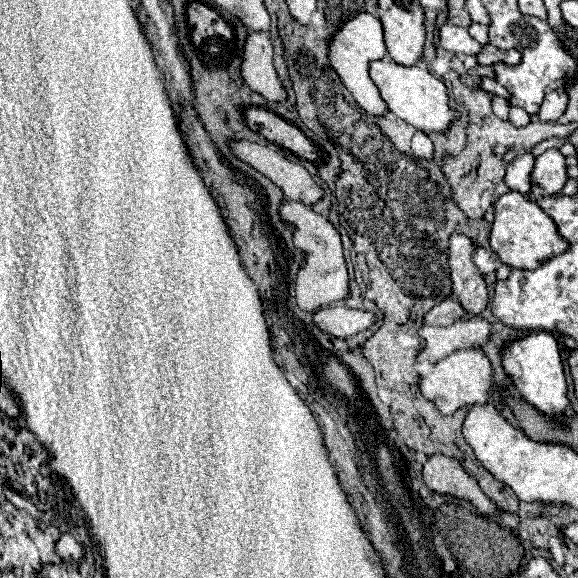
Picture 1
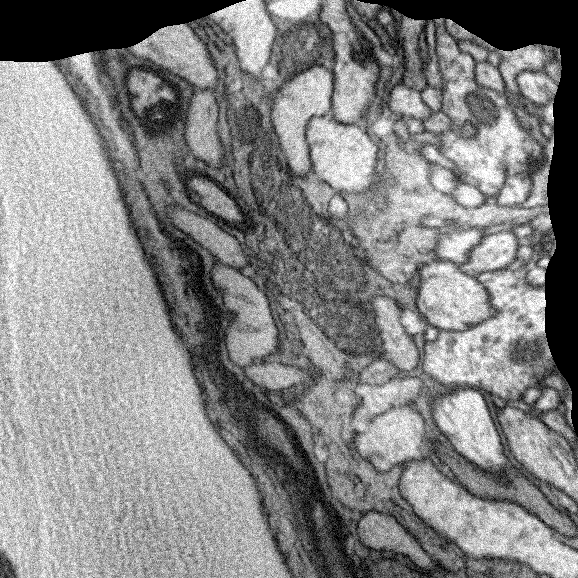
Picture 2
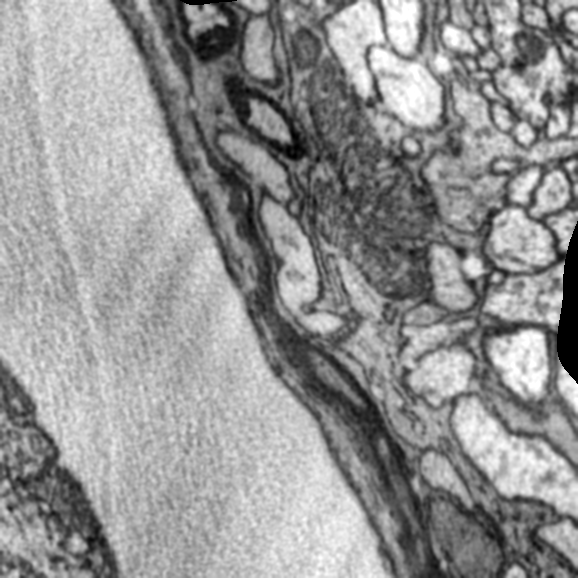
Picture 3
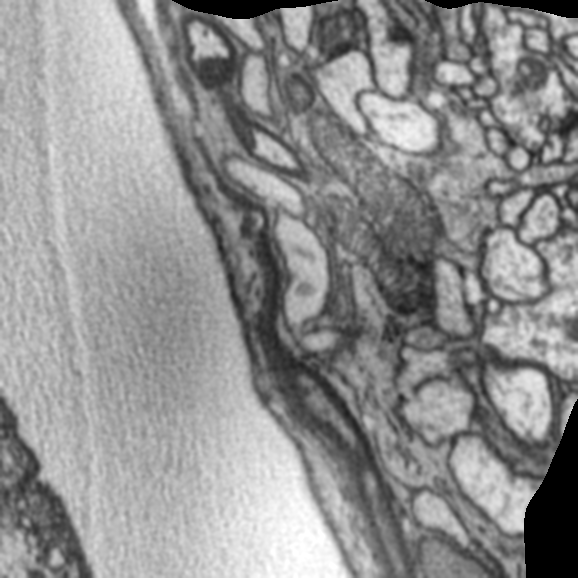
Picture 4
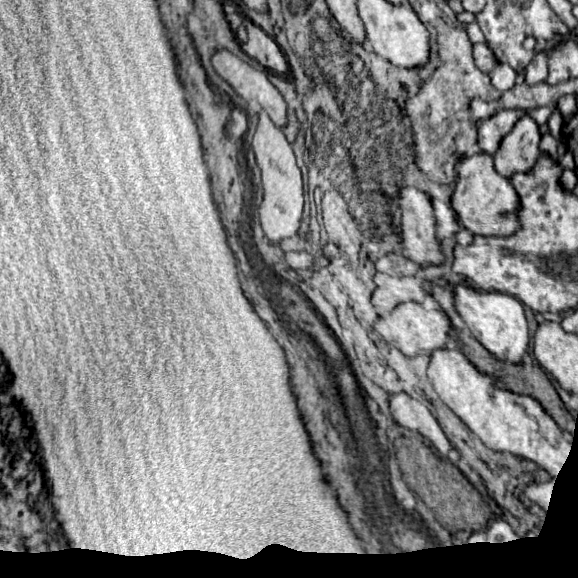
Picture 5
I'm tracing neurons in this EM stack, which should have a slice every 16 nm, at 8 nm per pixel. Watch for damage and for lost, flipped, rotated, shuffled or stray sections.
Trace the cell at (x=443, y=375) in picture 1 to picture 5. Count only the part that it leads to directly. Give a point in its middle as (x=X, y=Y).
(x=415, y=328)

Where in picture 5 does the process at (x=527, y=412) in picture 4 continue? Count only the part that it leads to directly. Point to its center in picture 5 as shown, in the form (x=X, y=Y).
(x=496, y=321)

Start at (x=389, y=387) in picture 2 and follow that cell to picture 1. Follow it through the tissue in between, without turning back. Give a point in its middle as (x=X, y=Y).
(x=471, y=333)

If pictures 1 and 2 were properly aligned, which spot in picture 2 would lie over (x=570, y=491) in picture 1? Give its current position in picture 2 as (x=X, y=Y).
(x=523, y=550)

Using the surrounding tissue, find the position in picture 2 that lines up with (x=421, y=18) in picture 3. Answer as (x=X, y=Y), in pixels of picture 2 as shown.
(x=372, y=81)

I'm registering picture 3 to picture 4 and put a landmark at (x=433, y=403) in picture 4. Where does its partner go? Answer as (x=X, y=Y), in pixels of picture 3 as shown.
(x=434, y=369)

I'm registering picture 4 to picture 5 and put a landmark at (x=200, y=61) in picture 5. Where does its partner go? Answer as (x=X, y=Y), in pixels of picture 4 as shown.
(x=210, y=166)

